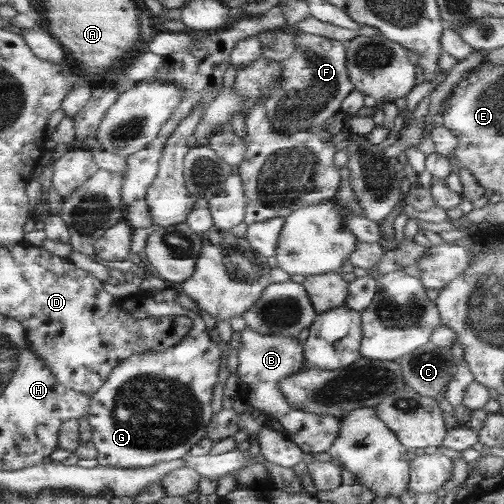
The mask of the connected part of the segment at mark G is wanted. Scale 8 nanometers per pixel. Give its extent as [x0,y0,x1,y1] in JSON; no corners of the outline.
[89,287,221,469]

